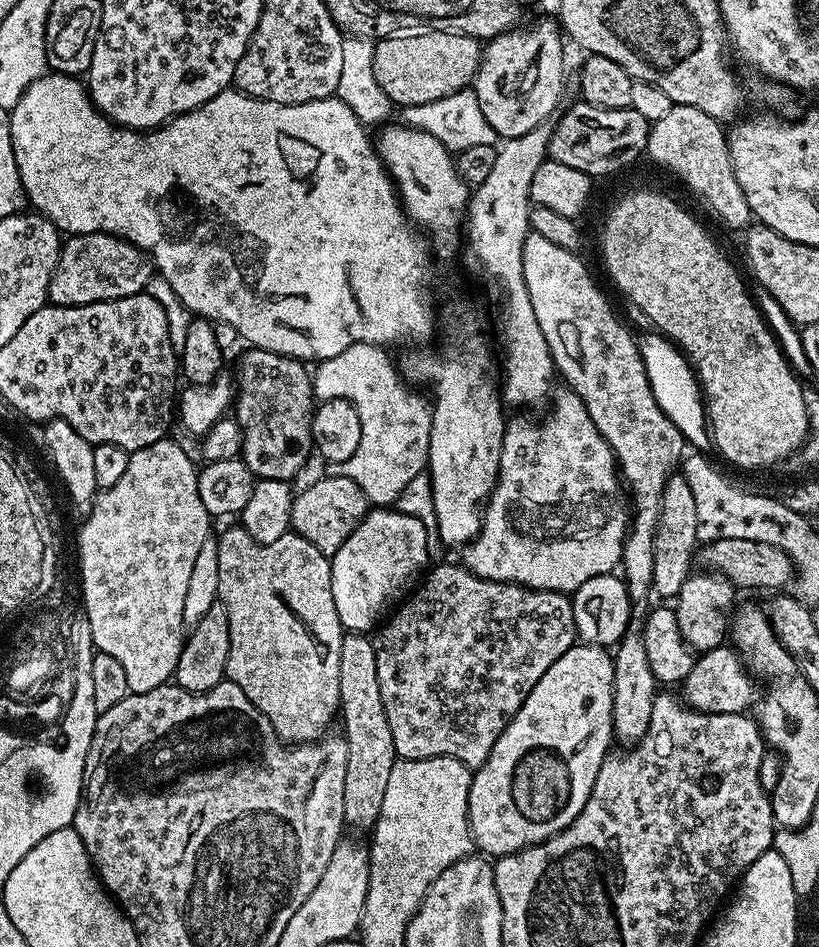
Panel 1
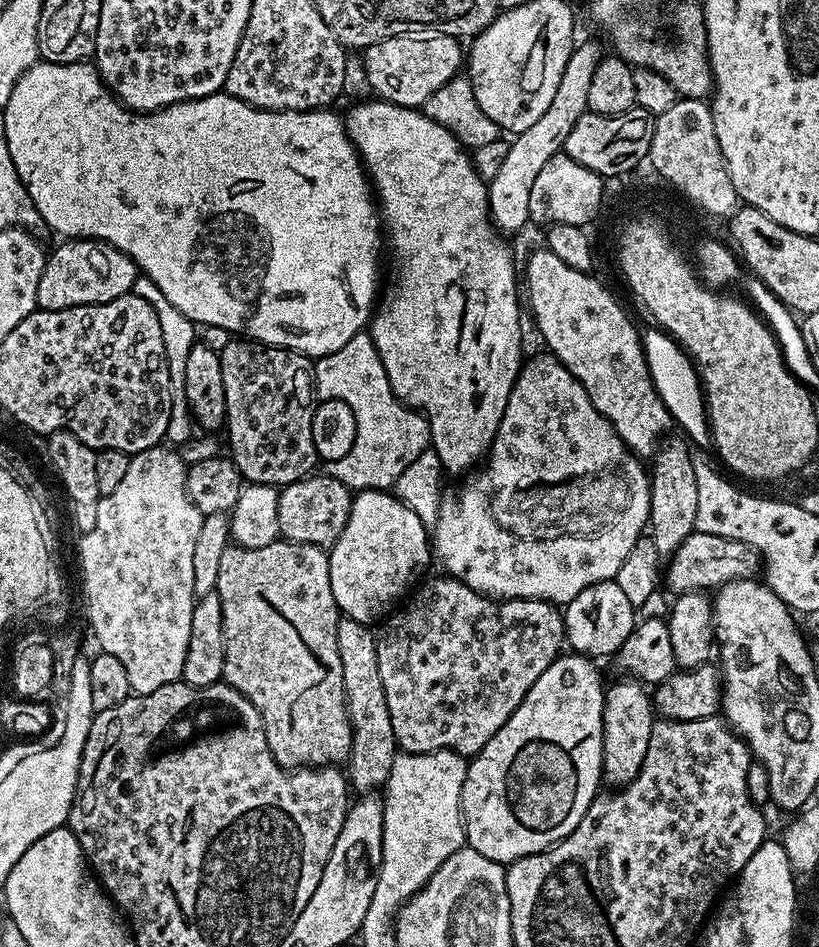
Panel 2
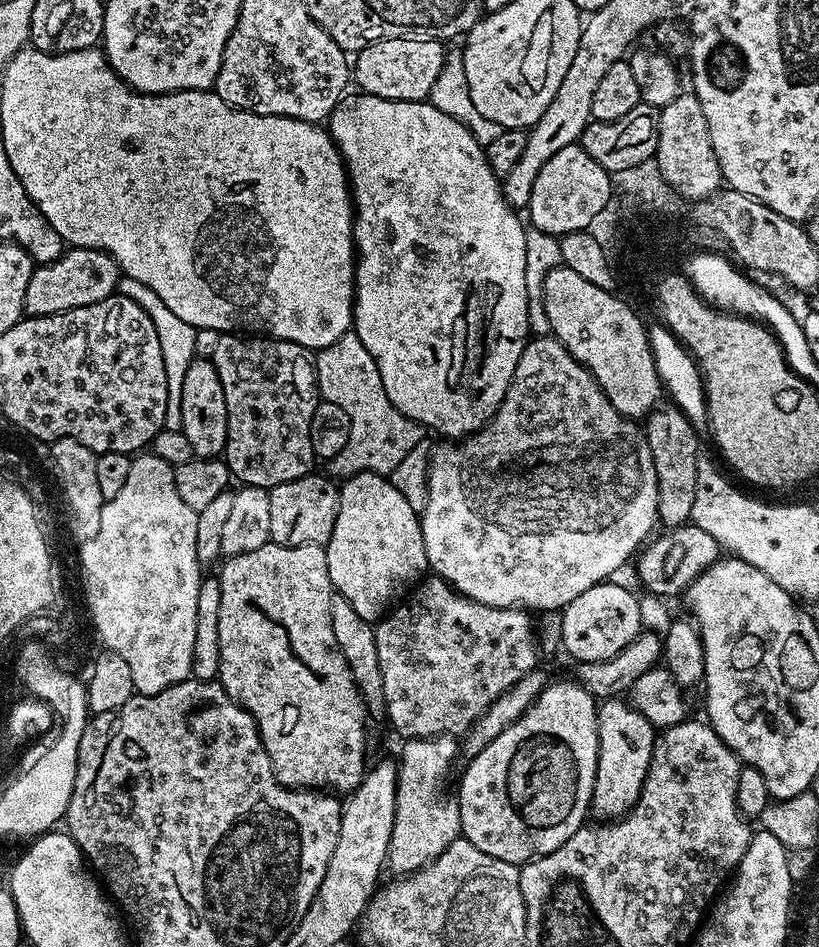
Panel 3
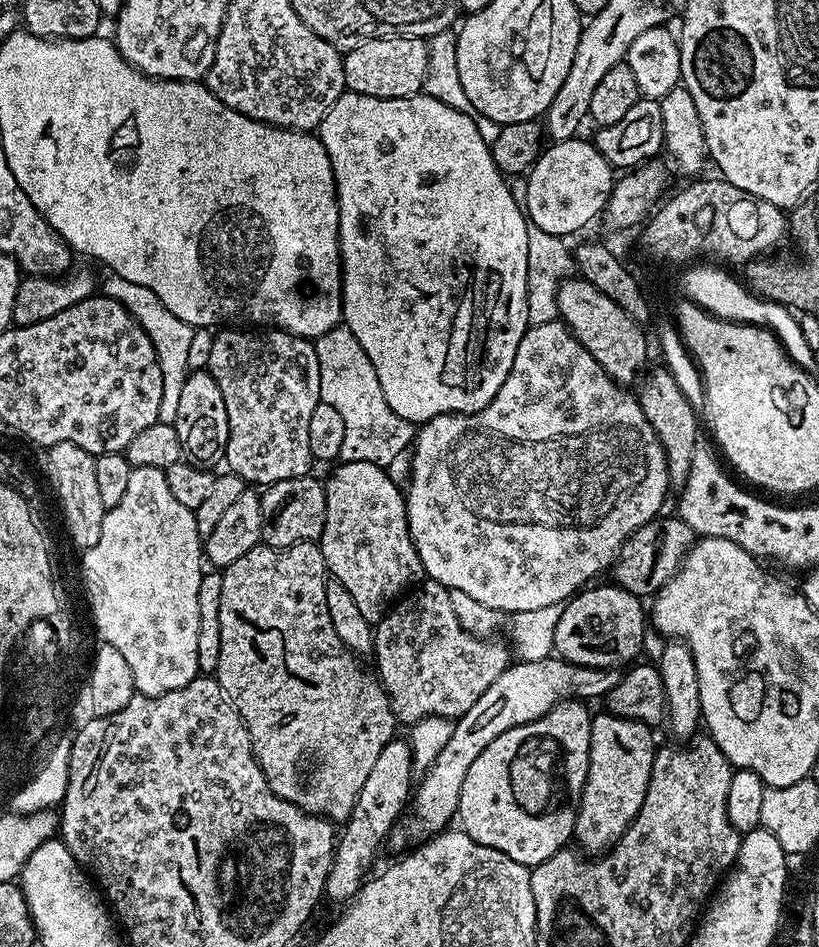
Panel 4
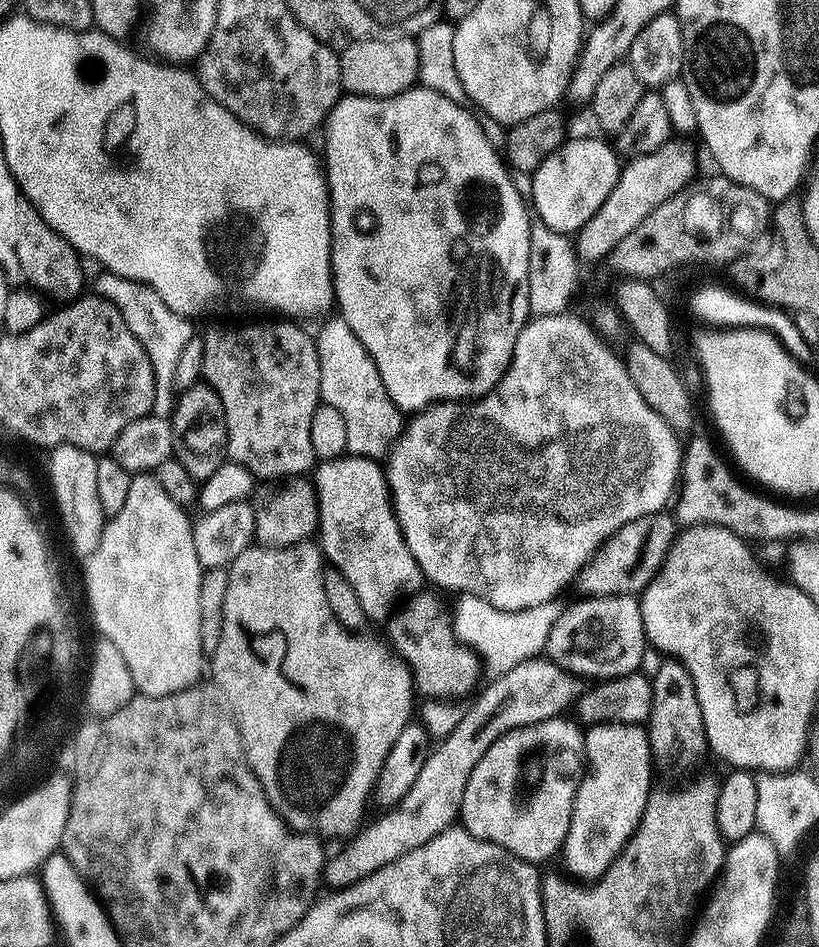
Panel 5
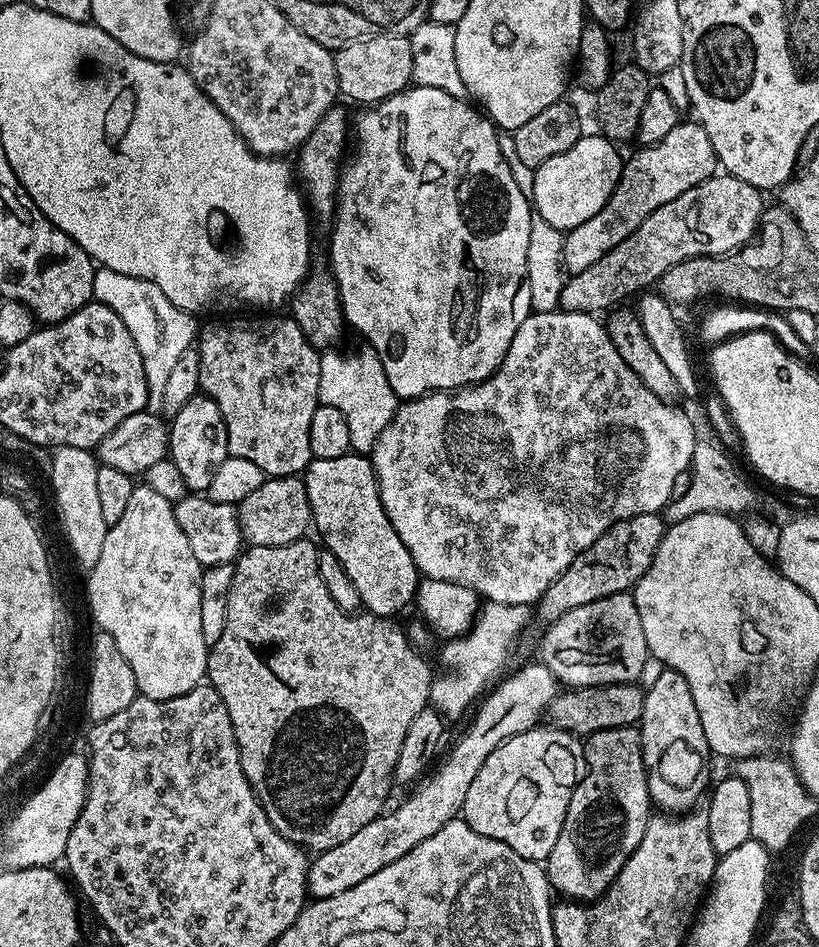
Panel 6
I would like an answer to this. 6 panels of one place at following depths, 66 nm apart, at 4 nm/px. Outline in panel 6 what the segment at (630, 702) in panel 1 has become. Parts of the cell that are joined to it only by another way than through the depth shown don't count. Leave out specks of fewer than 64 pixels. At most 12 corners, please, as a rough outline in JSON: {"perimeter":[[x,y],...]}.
{"perimeter":[[635,727],[587,737],[546,861],[549,885],[594,901],[650,819]]}

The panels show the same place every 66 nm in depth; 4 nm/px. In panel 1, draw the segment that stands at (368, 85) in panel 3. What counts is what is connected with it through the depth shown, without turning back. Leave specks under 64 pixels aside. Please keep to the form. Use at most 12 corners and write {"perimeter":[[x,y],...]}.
{"perimeter":[[417,30],[375,41],[374,74],[396,106],[475,81],[482,44]]}

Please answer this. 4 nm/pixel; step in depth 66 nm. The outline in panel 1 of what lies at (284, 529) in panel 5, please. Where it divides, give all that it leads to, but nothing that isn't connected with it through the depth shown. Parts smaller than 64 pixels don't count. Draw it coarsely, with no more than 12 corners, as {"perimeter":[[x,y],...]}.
{"perimeter":[[321,476],[293,495],[291,531],[330,558],[370,505],[358,482]]}

